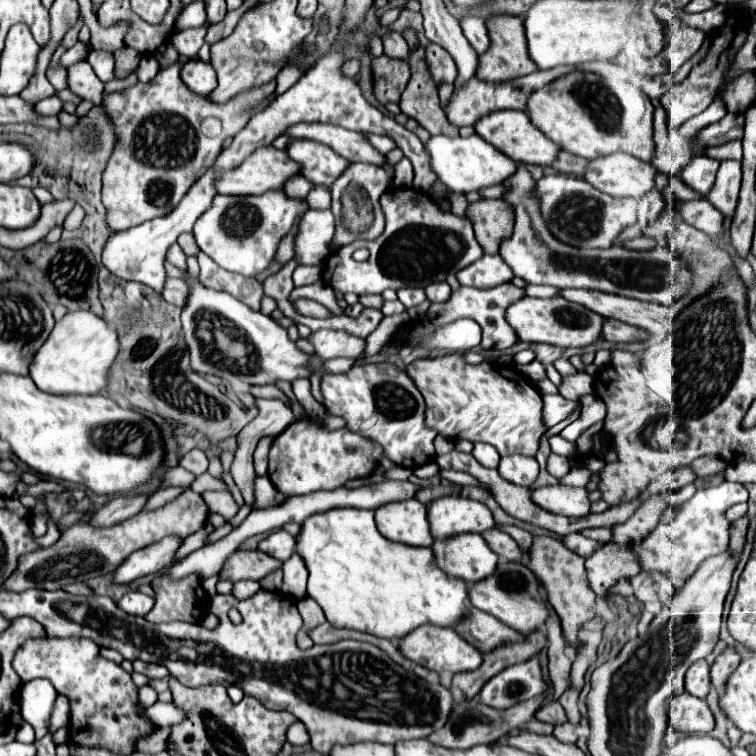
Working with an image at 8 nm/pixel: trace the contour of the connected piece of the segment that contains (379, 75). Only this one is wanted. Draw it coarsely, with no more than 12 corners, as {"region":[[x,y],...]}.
{"region":[[385,55],[373,59],[375,97],[399,103],[409,65]]}

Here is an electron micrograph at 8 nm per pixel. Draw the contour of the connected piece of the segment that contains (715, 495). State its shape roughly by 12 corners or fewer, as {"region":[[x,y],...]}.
{"region":[[741,483],[699,489],[635,545],[641,569],[681,589],[729,543]]}

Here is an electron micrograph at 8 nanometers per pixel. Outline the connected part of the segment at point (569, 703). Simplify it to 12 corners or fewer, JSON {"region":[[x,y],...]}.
{"region":[[569,681],[559,703],[569,713],[571,723],[579,723],[579,689]]}

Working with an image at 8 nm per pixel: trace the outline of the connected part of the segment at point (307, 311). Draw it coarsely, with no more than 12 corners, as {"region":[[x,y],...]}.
{"region":[[295,299],[299,315],[329,317],[331,313],[317,301]]}

